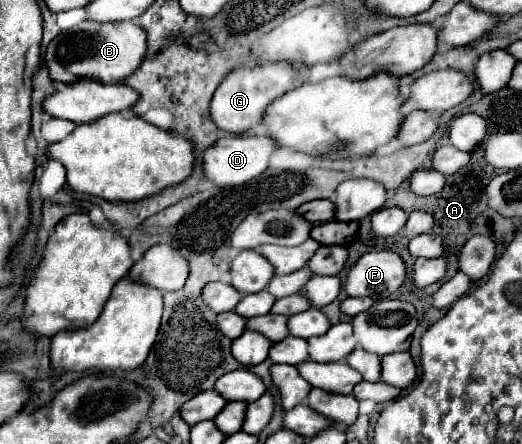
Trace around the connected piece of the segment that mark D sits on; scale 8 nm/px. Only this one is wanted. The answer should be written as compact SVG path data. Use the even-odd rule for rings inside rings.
M226 136L214 142L210 148L204 150L204 178L216 186L240 186L252 178L258 178L268 168L268 158L278 146L268 136Z

